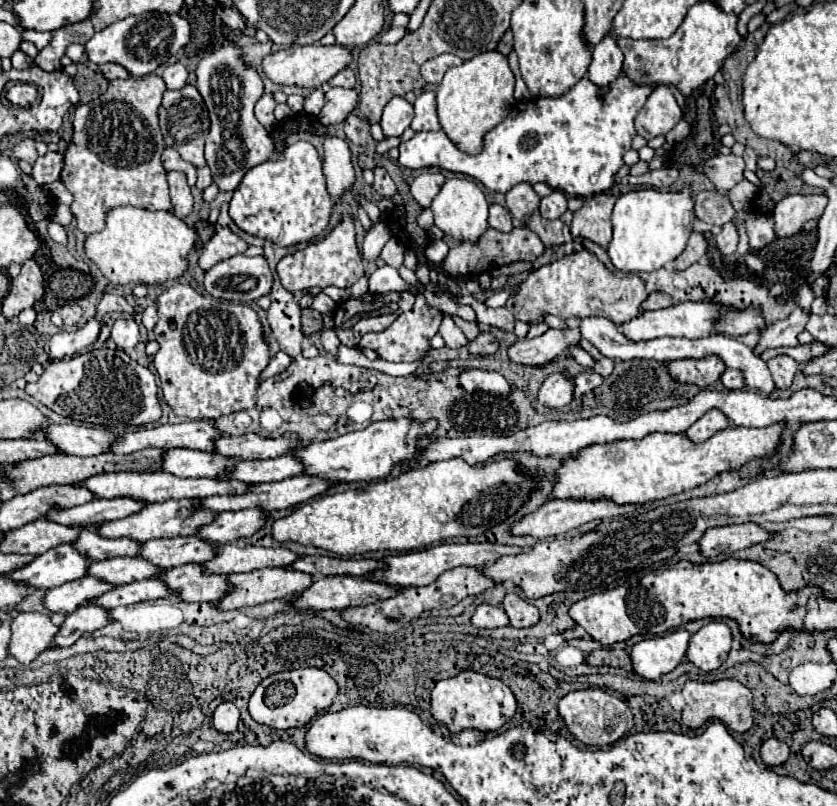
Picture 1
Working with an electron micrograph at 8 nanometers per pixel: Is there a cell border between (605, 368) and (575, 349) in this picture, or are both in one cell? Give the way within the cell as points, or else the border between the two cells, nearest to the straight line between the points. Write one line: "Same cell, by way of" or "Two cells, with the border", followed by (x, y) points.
Two cells, with the border (580, 343), (582, 348), (594, 359), (594, 365), (591, 369)

